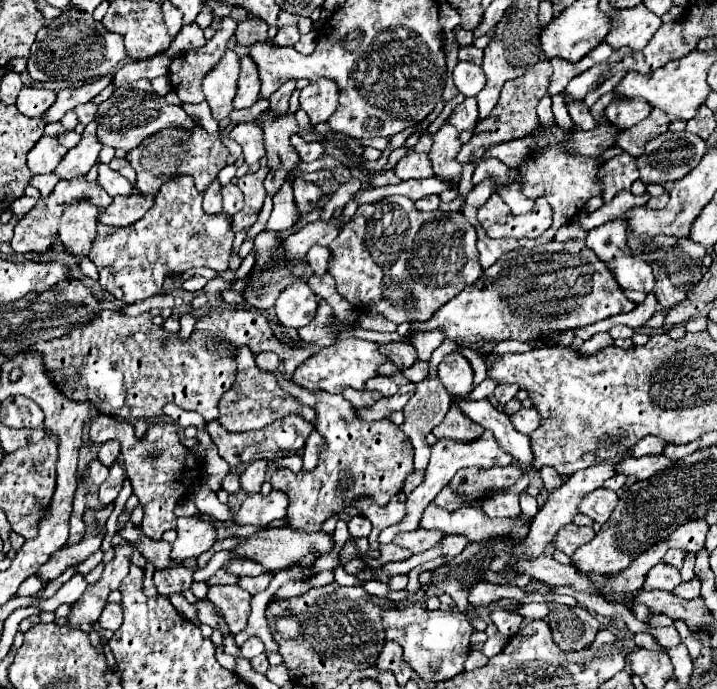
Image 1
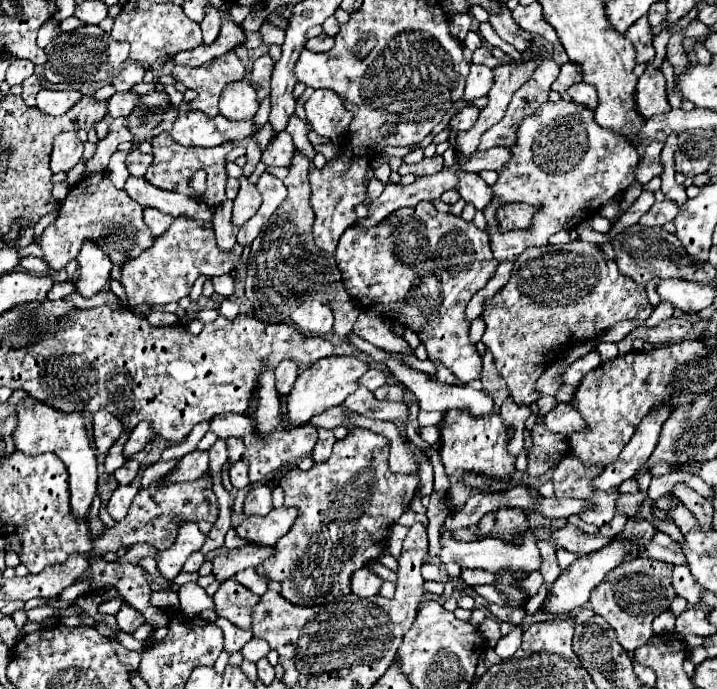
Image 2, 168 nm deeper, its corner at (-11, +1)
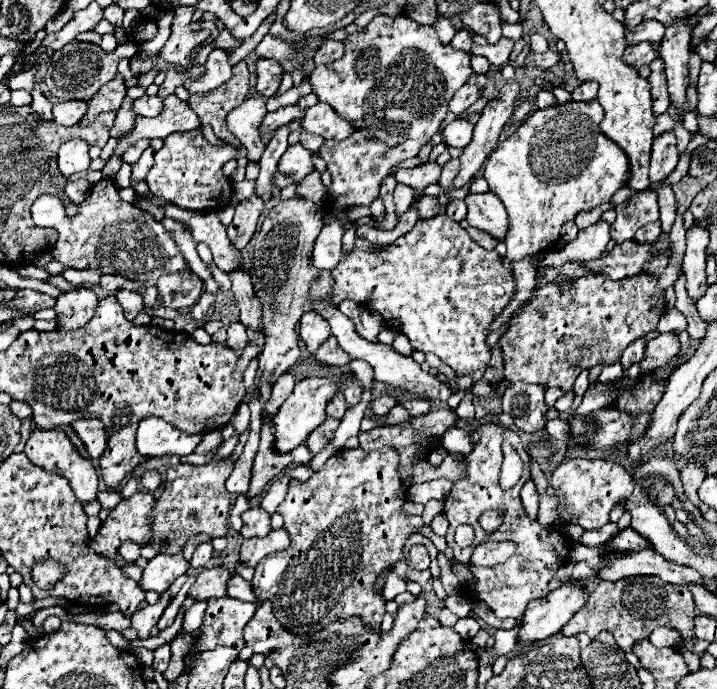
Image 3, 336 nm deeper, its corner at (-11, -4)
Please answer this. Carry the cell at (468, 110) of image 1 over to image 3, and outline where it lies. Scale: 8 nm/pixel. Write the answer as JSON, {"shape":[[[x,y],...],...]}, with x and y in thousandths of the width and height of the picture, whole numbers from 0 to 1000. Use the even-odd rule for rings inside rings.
{"shape":[[[632,173],[618,184],[621,208],[629,213],[649,213],[657,205],[660,181],[651,173]]]}

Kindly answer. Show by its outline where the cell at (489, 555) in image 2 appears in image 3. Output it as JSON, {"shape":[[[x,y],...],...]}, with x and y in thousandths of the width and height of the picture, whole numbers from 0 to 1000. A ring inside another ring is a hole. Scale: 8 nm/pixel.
{"shape":[[[738,695],[729,710],[727,710],[727,727],[729,727],[729,736],[741,755],[749,753],[749,736],[752,736],[752,718],[749,718],[749,710],[746,710],[746,701]]]}

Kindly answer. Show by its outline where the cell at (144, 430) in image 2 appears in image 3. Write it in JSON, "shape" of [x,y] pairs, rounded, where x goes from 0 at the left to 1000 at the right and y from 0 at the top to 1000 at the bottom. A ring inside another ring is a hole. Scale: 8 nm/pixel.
{"shape":[[[208,605],[194,614],[191,655],[202,663],[225,660],[264,660],[280,643],[283,631],[261,631],[222,605]]]}

